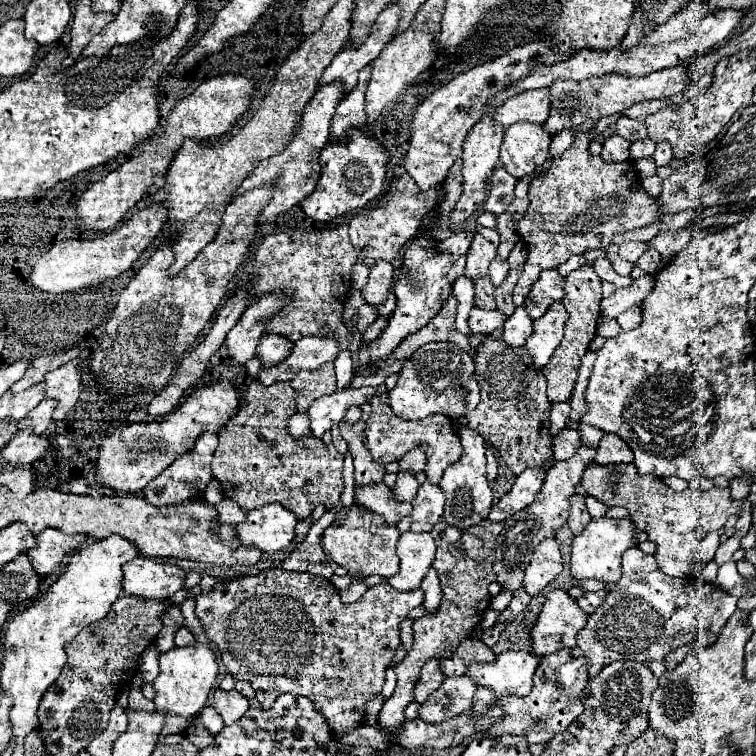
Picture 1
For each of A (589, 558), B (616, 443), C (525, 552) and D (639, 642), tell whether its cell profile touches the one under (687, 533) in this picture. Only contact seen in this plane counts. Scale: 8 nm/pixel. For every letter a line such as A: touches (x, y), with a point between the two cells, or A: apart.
A: touches (633, 523)
B: touches (612, 463)
C: touches (583, 472)
D: touches (665, 572)

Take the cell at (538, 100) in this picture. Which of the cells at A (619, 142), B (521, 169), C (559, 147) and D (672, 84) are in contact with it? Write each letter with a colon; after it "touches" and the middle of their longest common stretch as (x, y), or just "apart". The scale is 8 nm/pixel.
A: apart
B: touches (524, 121)
C: apart
D: touches (550, 105)

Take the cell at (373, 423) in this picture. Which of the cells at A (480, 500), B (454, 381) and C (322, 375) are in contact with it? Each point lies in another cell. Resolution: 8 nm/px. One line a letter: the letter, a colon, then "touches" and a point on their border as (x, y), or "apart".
A: touches (456, 460)
B: touches (417, 419)
C: apart

